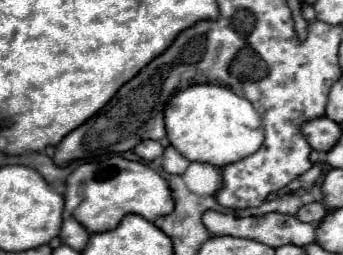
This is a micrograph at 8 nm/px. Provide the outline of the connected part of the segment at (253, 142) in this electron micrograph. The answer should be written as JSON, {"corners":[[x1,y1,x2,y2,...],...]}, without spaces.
{"corners":[[196,85,178,91,166,107,164,121,166,135,180,155,188,161,202,161,214,167,226,167,256,153,264,141,264,129,256,109,228,87]]}

